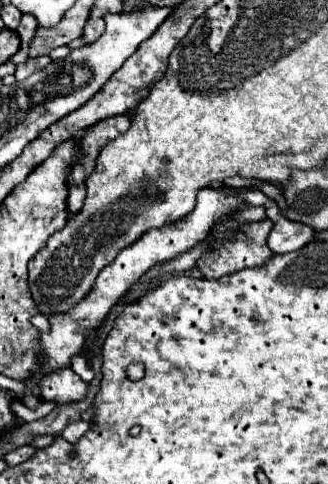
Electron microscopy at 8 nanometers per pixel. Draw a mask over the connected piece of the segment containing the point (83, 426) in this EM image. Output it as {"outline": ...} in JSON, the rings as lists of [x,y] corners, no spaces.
{"outline":[[[79,420],[79,422],[71,422],[71,424],[67,424],[67,428],[61,432],[61,436],[63,436],[67,442],[77,444],[77,440],[87,432],[87,428],[89,428],[89,424],[83,422],[83,420]]]}

